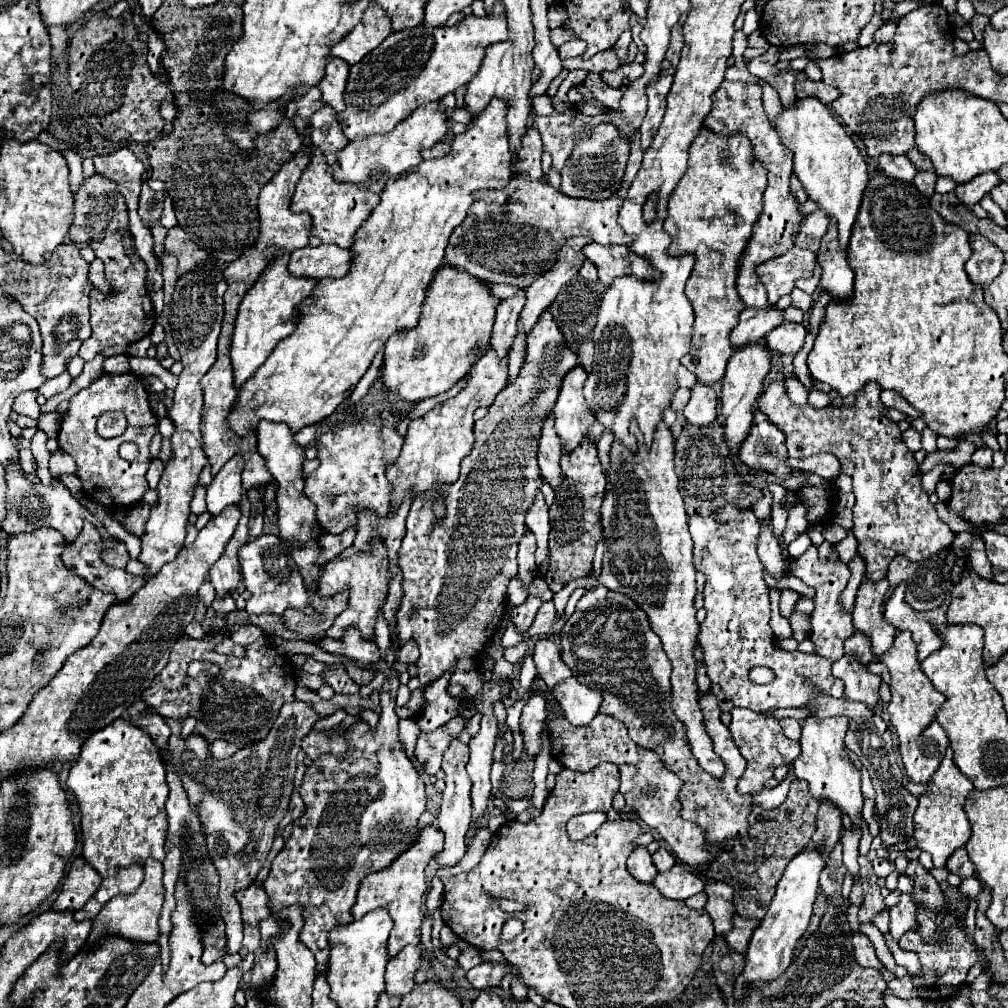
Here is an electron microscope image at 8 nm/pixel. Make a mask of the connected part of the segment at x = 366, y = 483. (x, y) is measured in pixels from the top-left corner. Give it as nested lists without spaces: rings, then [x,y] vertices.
[[[346,426],[324,432],[318,442],[318,468],[306,476],[304,492],[316,504],[316,520],[330,534],[342,534],[348,528],[358,530],[358,514],[372,510],[376,516],[386,518],[388,496],[392,486],[386,478],[386,468],[396,464],[404,436],[396,428],[374,426],[372,432],[358,426]]]

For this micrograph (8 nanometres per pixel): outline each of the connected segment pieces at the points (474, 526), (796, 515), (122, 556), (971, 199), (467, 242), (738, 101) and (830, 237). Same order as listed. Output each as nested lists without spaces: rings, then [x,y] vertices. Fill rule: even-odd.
[[[546,310],[538,320],[536,330],[532,330],[532,334],[528,336],[528,356],[520,376],[514,384],[508,384],[504,390],[500,390],[494,404],[488,408],[488,414],[474,424],[474,448],[464,458],[458,482],[452,484],[452,488],[448,490],[448,520],[442,520],[438,528],[432,528],[432,512],[428,512],[428,504],[420,504],[420,500],[412,502],[406,520],[408,532],[400,548],[404,598],[396,620],[400,644],[406,644],[406,640],[414,638],[420,646],[420,658],[416,666],[422,686],[438,680],[446,670],[456,666],[450,682],[458,682],[466,688],[464,700],[472,700],[472,696],[482,688],[476,656],[484,652],[486,644],[496,632],[498,622],[502,622],[504,618],[506,588],[508,582],[518,574],[516,554],[520,536],[524,534],[526,526],[526,510],[532,504],[534,494],[542,486],[540,468],[536,462],[540,428],[544,416],[548,416],[548,412],[554,408],[560,380],[566,376],[568,370],[572,370],[574,364],[578,364],[578,356],[564,346],[564,336],[558,330],[550,310]]]
[[[794,504],[788,512],[788,522],[786,522],[786,528],[782,532],[782,556],[784,560],[788,560],[788,544],[798,538],[802,532],[806,532],[808,528],[808,508],[804,504]]]
[[[124,542],[116,544],[116,548],[112,548],[112,552],[104,552],[104,562],[106,562],[106,564],[112,564],[112,566],[116,566],[116,568],[126,568],[128,560],[130,560],[130,556],[128,556],[128,552],[126,552]]]
[[[982,172],[980,176],[972,178],[966,184],[958,184],[956,186],[956,196],[968,206],[972,208],[976,202],[980,202],[982,196],[986,196],[996,184],[1000,184],[1000,176],[998,172]]]
[[[514,176],[504,190],[480,190],[474,192],[474,204],[460,226],[454,228],[450,244],[446,246],[446,262],[458,266],[482,280],[512,284],[528,288],[532,280],[542,276],[552,264],[554,254],[564,246],[568,236],[590,236],[594,242],[606,244],[632,244],[632,238],[620,228],[618,218],[618,196],[608,200],[572,200],[562,192],[554,190],[546,180],[530,180],[528,176]]]
[[[724,80],[720,88],[712,96],[712,110],[708,112],[704,120],[704,128],[708,128],[714,134],[726,136],[726,134],[742,134],[746,136],[754,146],[754,158],[766,168],[768,174],[768,188],[764,190],[764,214],[756,222],[754,236],[746,248],[746,254],[742,258],[740,274],[736,280],[738,294],[744,300],[748,308],[768,308],[766,288],[756,276],[756,266],[762,262],[768,262],[776,256],[782,256],[794,246],[796,234],[800,232],[802,220],[808,216],[802,212],[802,204],[796,200],[796,196],[790,192],[790,176],[792,176],[792,156],[794,152],[780,144],[776,130],[770,126],[764,108],[762,108],[762,88],[758,84],[744,84],[744,82],[728,82]]]
[[[830,220],[828,232],[822,236],[818,264],[822,266],[820,286],[832,294],[836,300],[844,300],[852,294],[854,270],[848,264],[848,254],[840,248],[836,220]]]

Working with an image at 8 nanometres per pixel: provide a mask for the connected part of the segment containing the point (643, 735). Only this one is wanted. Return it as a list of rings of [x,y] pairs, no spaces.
[[[594,586],[576,604],[576,612],[564,622],[560,630],[562,660],[572,674],[588,688],[600,690],[604,702],[600,712],[624,722],[630,738],[642,748],[656,750],[660,760],[682,778],[678,800],[682,804],[680,816],[696,822],[706,836],[706,842],[720,842],[726,838],[744,836],[748,830],[748,814],[752,812],[752,796],[738,796],[736,784],[746,770],[746,760],[738,752],[730,730],[720,724],[720,708],[714,694],[700,696],[700,710],[704,714],[704,728],[714,742],[716,754],[722,758],[726,770],[722,778],[714,778],[700,770],[686,740],[686,730],[670,708],[670,664],[662,650],[660,638],[652,632],[646,612],[628,596],[612,592],[604,586]]]

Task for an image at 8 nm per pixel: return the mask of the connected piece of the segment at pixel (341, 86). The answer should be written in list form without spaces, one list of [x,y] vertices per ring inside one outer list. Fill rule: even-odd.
[[[332,58],[328,62],[328,72],[322,80],[322,84],[318,86],[322,90],[322,100],[324,104],[332,106],[336,110],[336,114],[340,114],[346,106],[344,106],[344,90],[346,90],[346,82],[348,82],[348,62],[340,60],[340,58]]]

